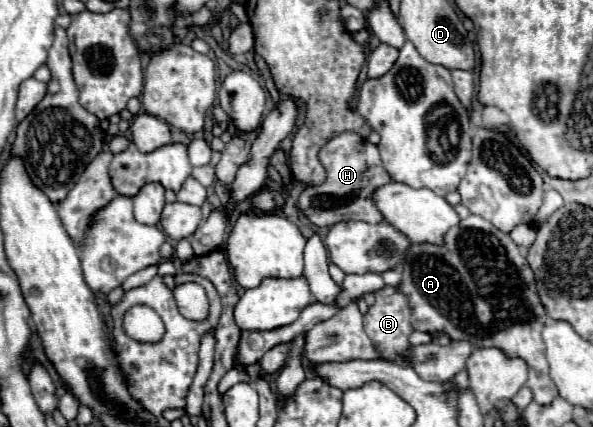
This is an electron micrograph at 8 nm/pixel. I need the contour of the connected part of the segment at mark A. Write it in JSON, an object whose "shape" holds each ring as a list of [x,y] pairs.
{"shape":[[[469,215],[445,233],[441,245],[411,243],[401,265],[403,273],[397,291],[409,301],[413,329],[427,331],[431,335],[447,335],[451,341],[469,341],[475,347],[495,347],[511,359],[523,359],[529,367],[527,387],[533,391],[533,401],[539,405],[551,405],[551,401],[557,397],[557,387],[549,377],[549,365],[545,361],[541,341],[541,329],[547,321],[547,311],[539,299],[535,275],[527,263],[525,251],[517,247],[507,233],[499,231],[493,223],[479,215]]]}

